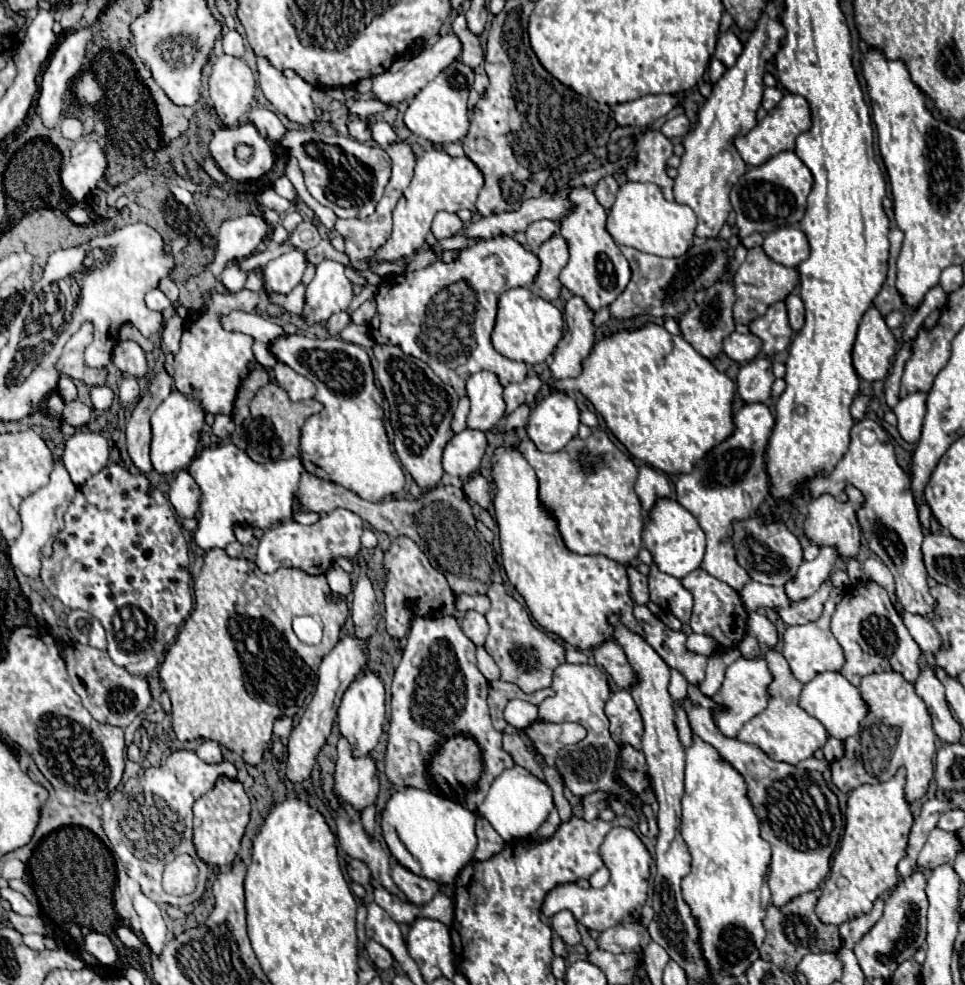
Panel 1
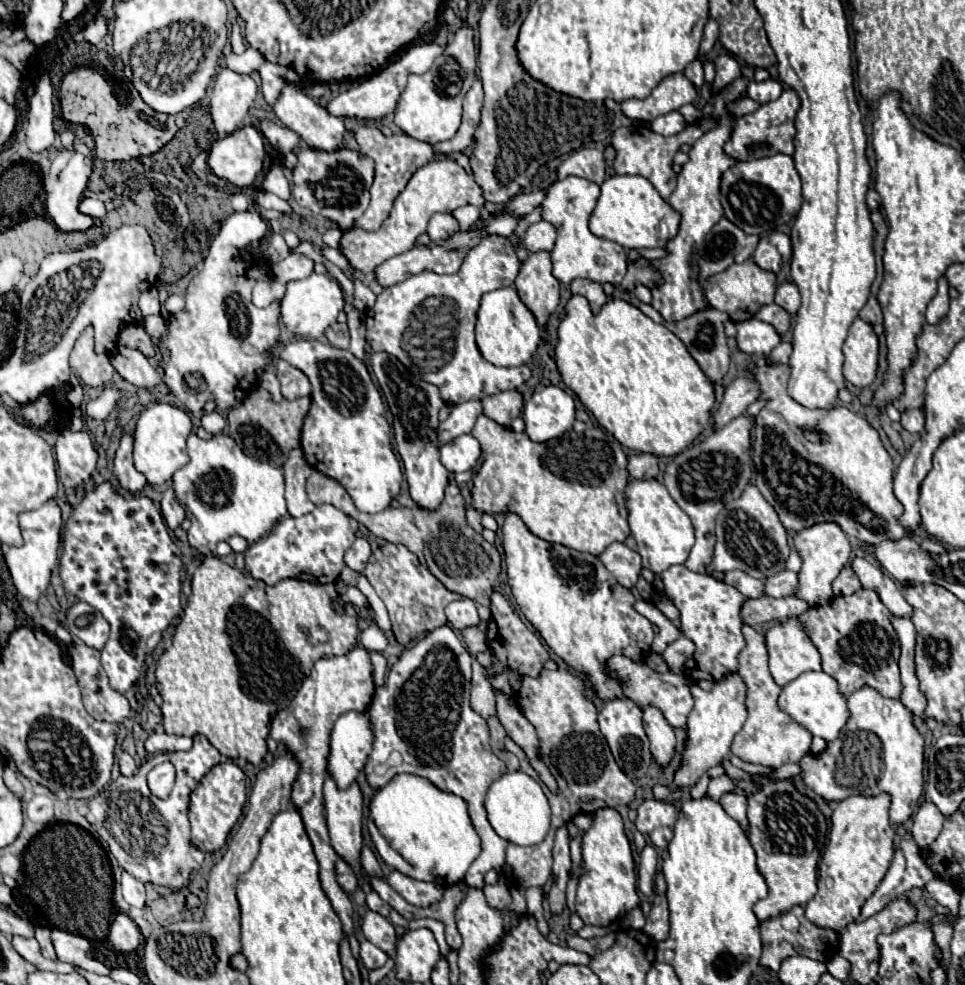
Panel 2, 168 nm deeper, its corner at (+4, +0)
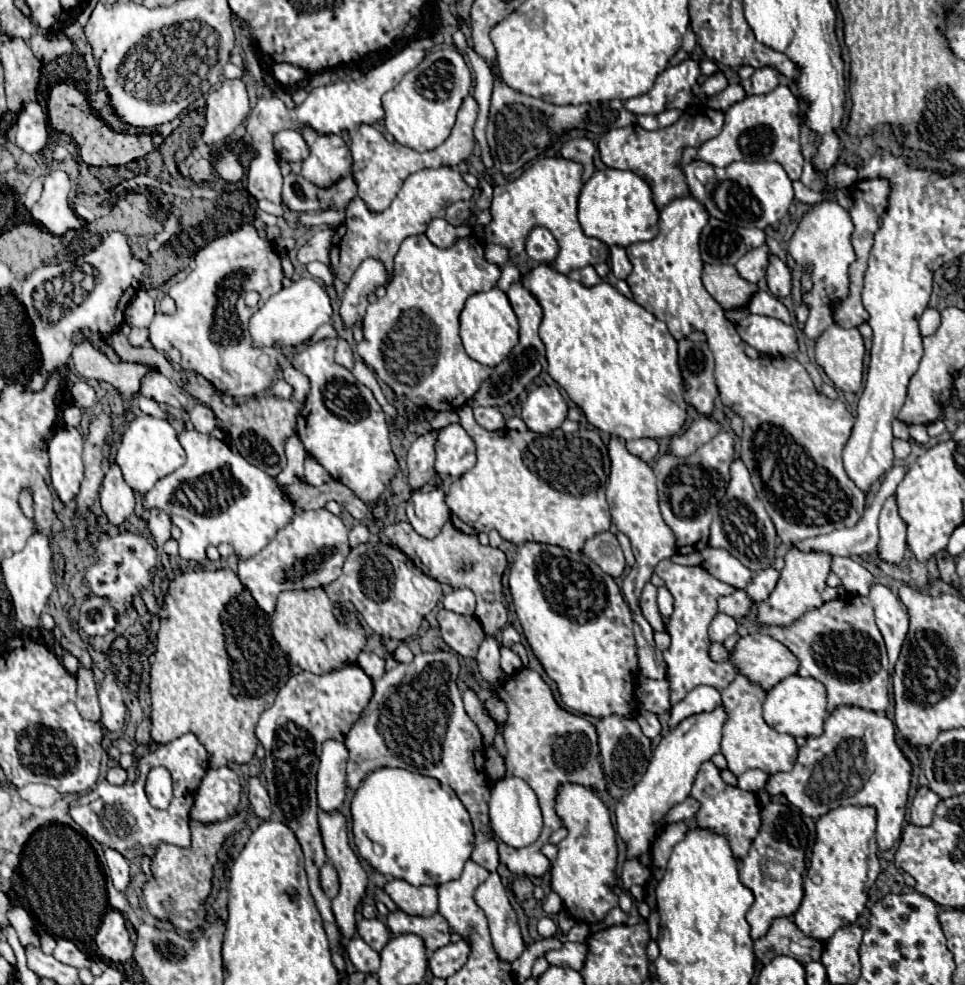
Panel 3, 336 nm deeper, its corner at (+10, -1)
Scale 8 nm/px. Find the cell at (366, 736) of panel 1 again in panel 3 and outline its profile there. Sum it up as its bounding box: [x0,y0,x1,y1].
[318,740,348,812]

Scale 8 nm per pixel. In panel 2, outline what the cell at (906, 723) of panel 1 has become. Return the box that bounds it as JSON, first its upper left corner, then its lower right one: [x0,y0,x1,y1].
[802,685,924,825]

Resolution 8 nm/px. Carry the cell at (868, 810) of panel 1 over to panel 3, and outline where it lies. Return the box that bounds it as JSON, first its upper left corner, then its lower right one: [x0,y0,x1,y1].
[794,806,878,942]

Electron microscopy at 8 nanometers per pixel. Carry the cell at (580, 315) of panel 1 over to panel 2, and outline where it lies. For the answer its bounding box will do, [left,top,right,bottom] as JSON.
[570,279,608,313]

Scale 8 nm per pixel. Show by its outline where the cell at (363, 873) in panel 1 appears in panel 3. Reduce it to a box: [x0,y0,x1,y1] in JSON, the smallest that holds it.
[320,864,338,898]

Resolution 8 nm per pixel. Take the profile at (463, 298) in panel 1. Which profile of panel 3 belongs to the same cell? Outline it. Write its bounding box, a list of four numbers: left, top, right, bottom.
[358,234,500,412]

